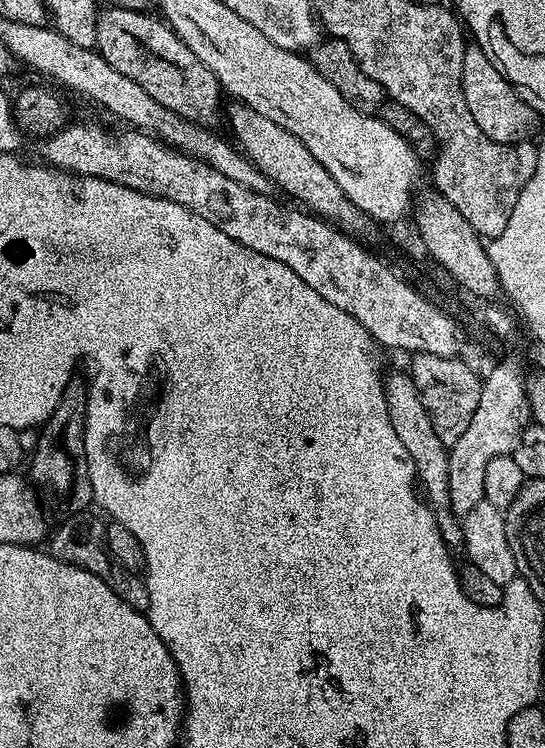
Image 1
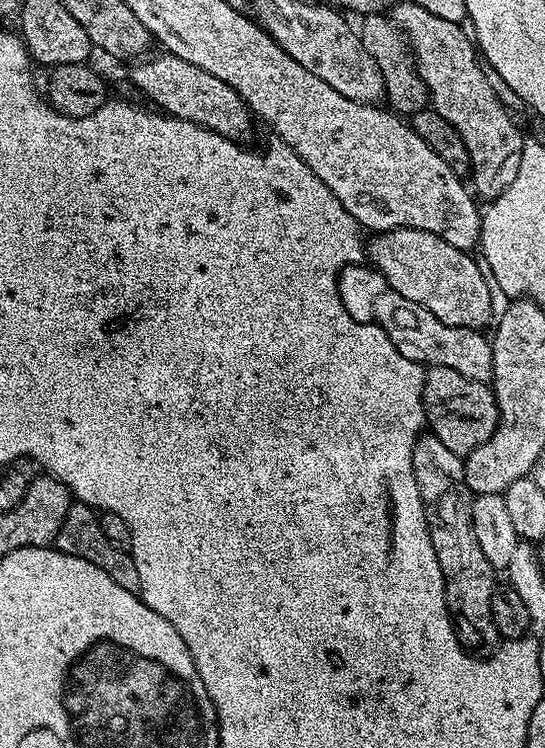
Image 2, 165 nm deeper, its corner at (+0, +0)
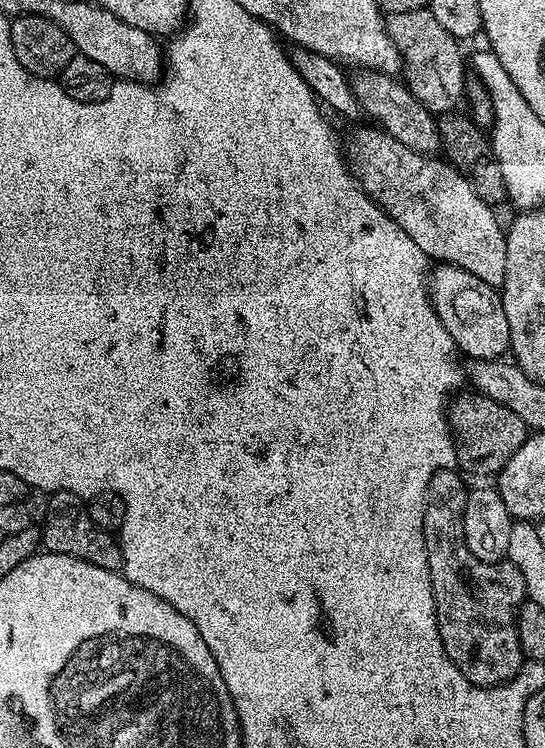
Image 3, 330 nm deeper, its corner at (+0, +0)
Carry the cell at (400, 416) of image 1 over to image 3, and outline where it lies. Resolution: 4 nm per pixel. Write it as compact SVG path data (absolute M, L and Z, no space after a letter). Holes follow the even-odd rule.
M456 470L435 472L428 483L428 491L424 494L422 534L426 542L430 586L434 590L438 634L450 662L454 662L454 666L458 666L458 670L462 670L464 677L474 686L497 688L515 678L525 663L522 646L518 646L516 615L528 595L528 587L518 565L511 562L487 564L470 554L464 537L464 511L470 488L469 485L464 485L463 479L465 477Z

